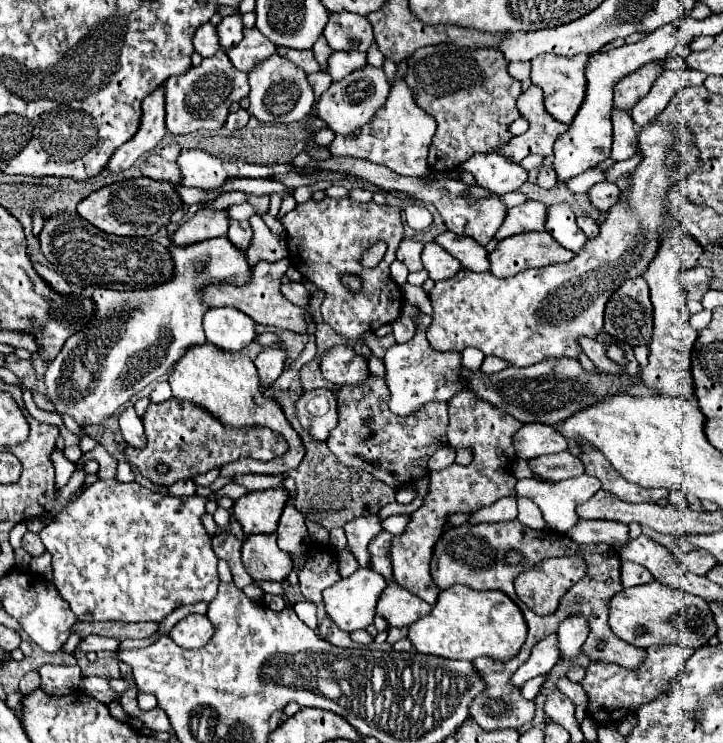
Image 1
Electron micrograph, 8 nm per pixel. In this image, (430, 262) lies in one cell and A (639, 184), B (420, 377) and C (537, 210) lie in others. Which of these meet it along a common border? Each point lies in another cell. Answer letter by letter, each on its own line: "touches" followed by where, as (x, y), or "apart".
A: touches (449, 277)
B: apart
C: apart

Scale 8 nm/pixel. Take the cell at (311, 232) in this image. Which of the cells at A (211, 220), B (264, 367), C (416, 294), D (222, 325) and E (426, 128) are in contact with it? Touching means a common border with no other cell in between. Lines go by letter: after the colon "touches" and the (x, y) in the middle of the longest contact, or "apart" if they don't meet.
A: apart
B: apart
C: touches (402, 294)
D: apart
E: apart

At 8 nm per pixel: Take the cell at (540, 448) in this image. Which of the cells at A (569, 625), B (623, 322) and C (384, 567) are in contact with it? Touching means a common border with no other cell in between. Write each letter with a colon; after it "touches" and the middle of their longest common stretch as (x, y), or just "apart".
A: apart
B: apart
C: apart

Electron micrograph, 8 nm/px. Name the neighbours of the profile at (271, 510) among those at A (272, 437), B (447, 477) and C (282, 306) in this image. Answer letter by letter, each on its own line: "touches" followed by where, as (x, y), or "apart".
A: apart
B: apart
C: apart

